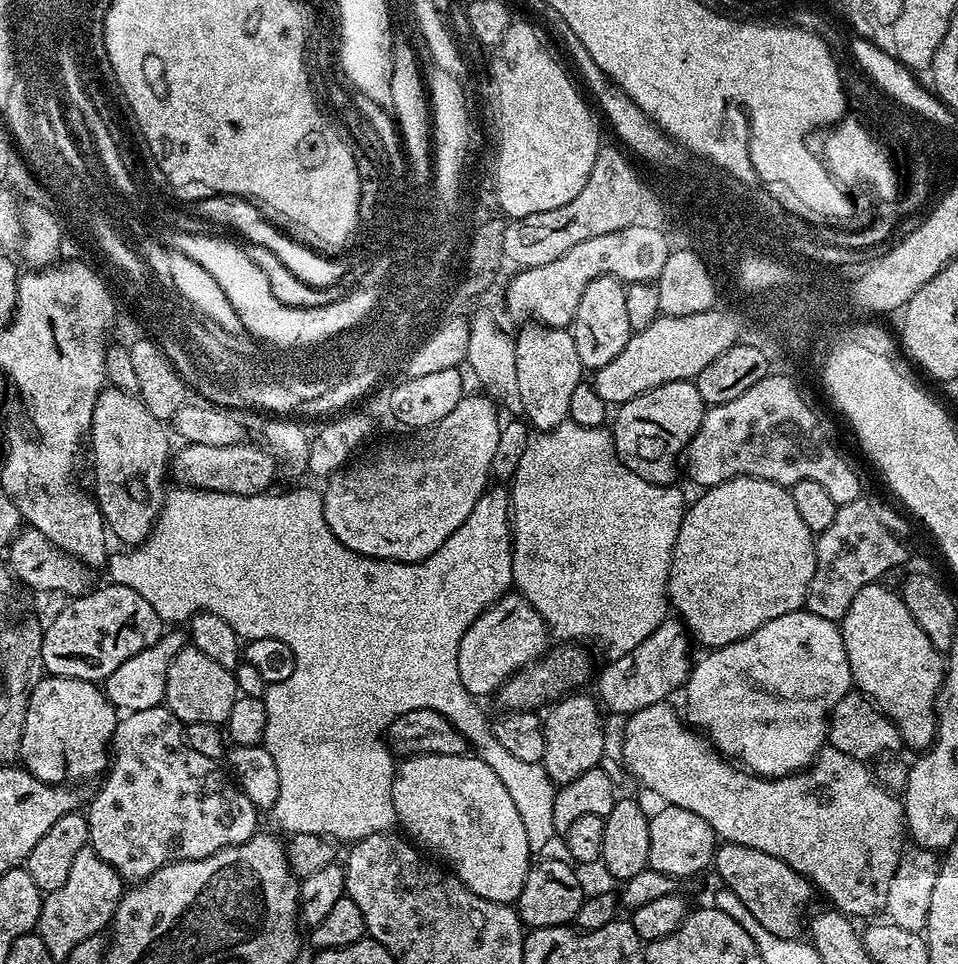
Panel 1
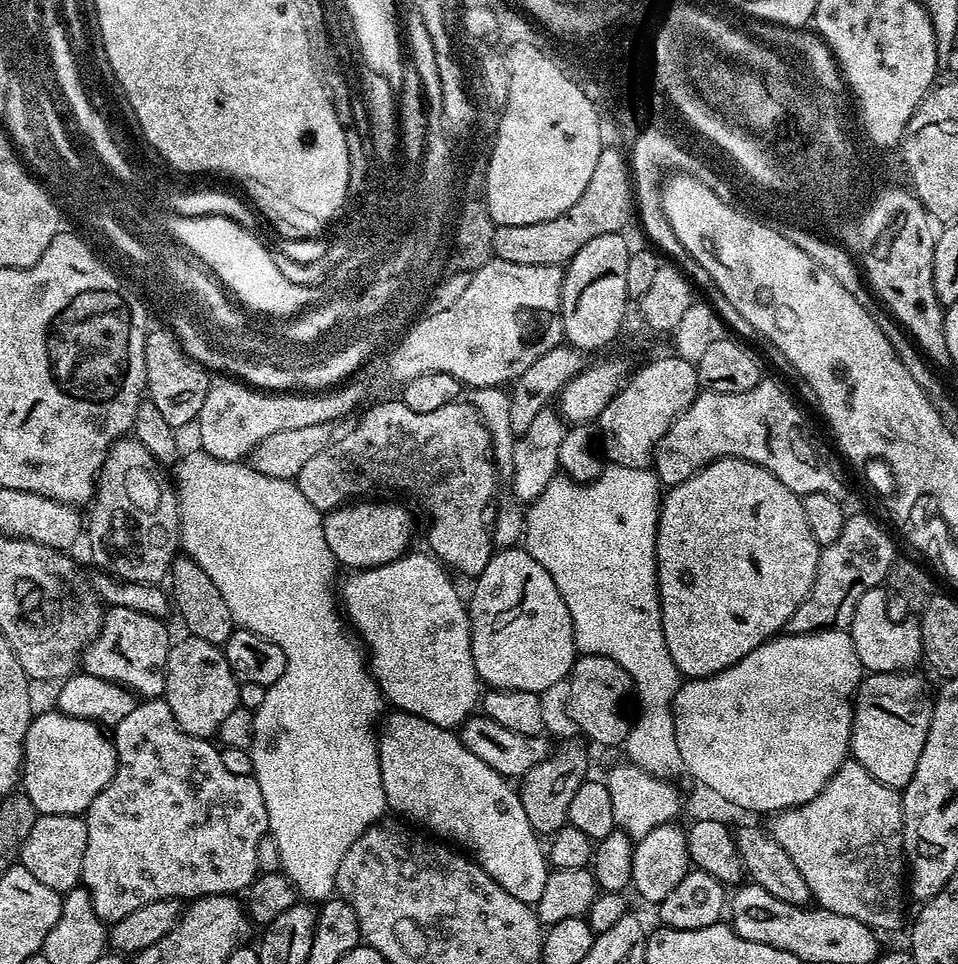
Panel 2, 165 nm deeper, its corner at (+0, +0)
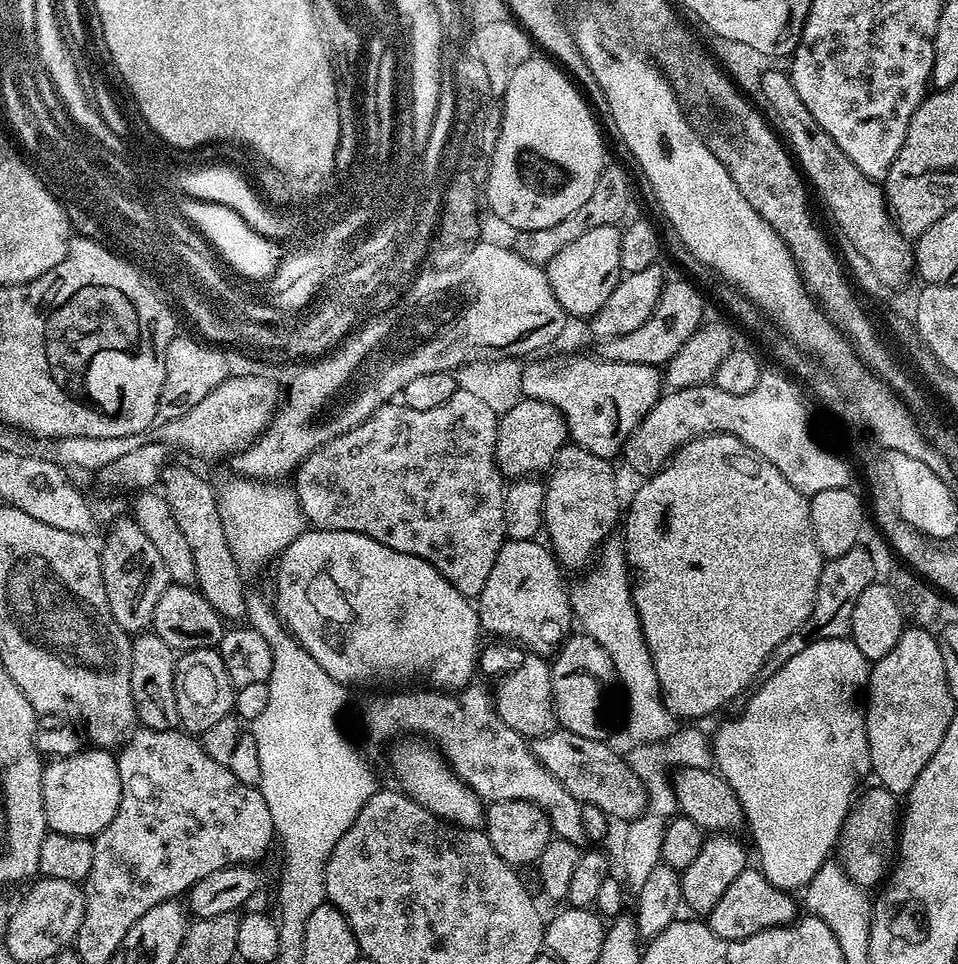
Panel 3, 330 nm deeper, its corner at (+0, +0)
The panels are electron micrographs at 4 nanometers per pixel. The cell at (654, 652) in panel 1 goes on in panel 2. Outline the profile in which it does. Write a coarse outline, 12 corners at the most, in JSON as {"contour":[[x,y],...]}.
{"contour":[[577,655],[568,712],[585,741],[628,736],[632,679],[605,656]]}

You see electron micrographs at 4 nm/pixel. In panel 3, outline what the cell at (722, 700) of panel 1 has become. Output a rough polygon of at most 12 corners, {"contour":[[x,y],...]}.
{"contour":[[812,640],[711,737],[759,871],[803,890],[872,763],[869,660]]}

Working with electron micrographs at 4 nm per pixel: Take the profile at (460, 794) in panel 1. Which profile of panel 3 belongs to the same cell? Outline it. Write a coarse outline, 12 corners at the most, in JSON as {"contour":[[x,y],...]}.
{"contour":[[431,743],[392,752],[399,791],[450,824],[483,829],[485,801]]}

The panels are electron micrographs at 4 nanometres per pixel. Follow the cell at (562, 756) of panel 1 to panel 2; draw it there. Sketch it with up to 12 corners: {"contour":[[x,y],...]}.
{"contour":[[559,745],[519,777],[538,834],[568,823],[589,775],[585,745]]}

